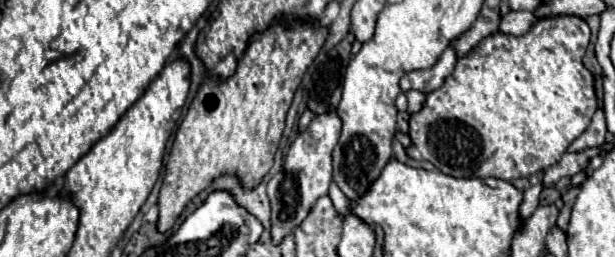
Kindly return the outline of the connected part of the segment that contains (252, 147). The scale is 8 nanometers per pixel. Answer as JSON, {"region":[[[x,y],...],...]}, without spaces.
{"region":[[[277,22],[251,38],[249,48],[239,60],[237,72],[229,80],[217,82],[207,78],[201,84],[177,128],[165,166],[159,192],[159,232],[171,230],[185,206],[219,176],[235,174],[245,188],[261,184],[263,176],[273,166],[293,94],[307,66],[319,54],[325,36],[327,28],[317,28],[307,22]]]}

